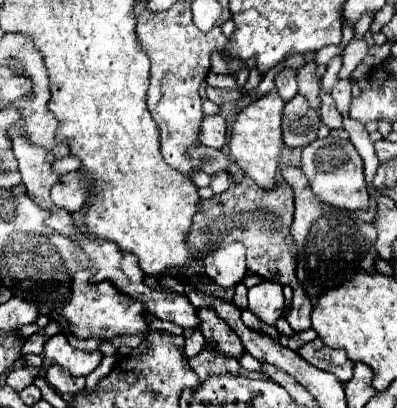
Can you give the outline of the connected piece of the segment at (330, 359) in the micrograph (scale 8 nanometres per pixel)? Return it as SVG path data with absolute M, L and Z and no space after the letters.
M312 340L308 344L304 344L298 354L302 358L306 358L306 362L310 362L312 366L320 368L320 370L328 370L332 372L340 382L346 382L352 378L352 370L354 364L348 360L344 350L334 350L328 348L326 344L322 344L322 340Z

